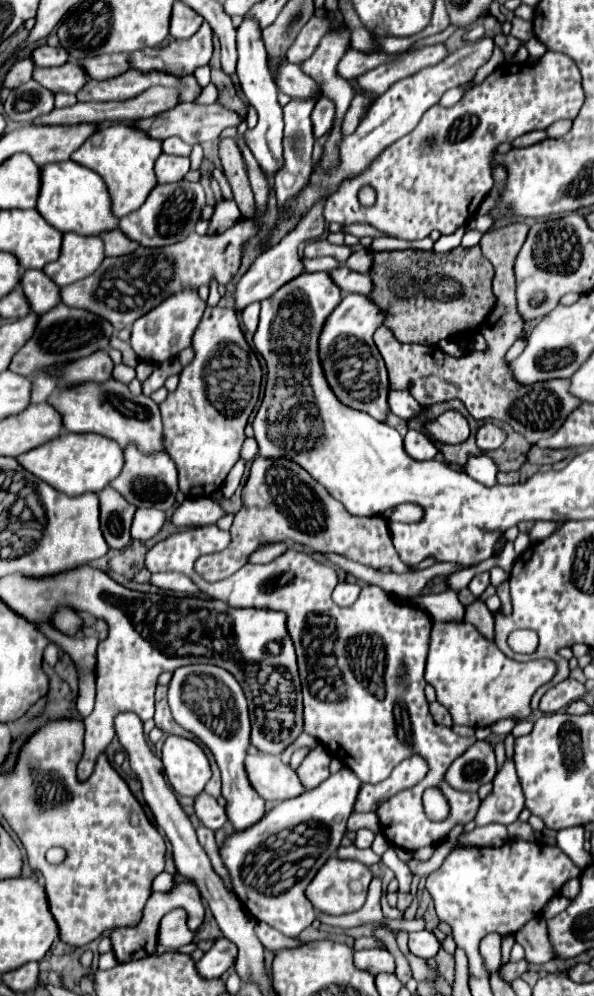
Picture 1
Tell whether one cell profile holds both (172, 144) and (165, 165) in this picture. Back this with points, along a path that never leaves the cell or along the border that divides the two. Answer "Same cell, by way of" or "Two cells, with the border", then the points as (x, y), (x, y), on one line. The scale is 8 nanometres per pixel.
Two cells, with the border (163, 153), (169, 155), (190, 157)

